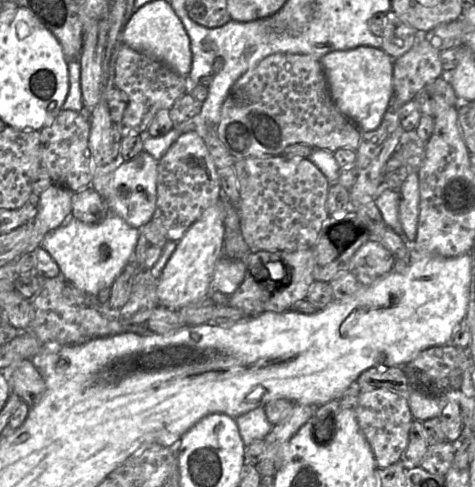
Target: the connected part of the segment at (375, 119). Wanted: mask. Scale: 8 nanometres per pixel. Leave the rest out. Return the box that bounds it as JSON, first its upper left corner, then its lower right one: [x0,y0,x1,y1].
[320,46,393,132]

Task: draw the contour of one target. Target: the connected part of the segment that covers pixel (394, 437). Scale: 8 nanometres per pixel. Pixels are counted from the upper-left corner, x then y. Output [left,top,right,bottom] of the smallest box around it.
[355,388,414,468]

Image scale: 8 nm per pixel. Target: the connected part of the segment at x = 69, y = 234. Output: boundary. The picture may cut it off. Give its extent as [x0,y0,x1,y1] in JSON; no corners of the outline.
[41,211,140,297]

